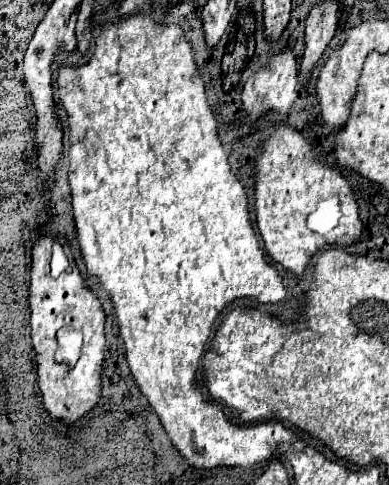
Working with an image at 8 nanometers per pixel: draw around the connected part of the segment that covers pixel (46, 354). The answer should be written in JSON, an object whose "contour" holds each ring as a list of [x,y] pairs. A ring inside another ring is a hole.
{"contour":[[[41,233],[33,245],[31,253],[31,337],[33,349],[37,351],[37,375],[39,375],[39,389],[43,393],[45,409],[51,417],[63,419],[67,425],[75,423],[83,417],[101,395],[101,363],[103,363],[103,349],[105,349],[105,313],[101,307],[101,299],[97,293],[85,283],[77,265],[69,273],[61,277],[51,277],[49,273],[49,259],[51,259],[51,237]],[[61,329],[75,329],[83,335],[81,355],[77,363],[67,369],[63,363],[55,361],[55,353],[59,349],[57,333]]]}

